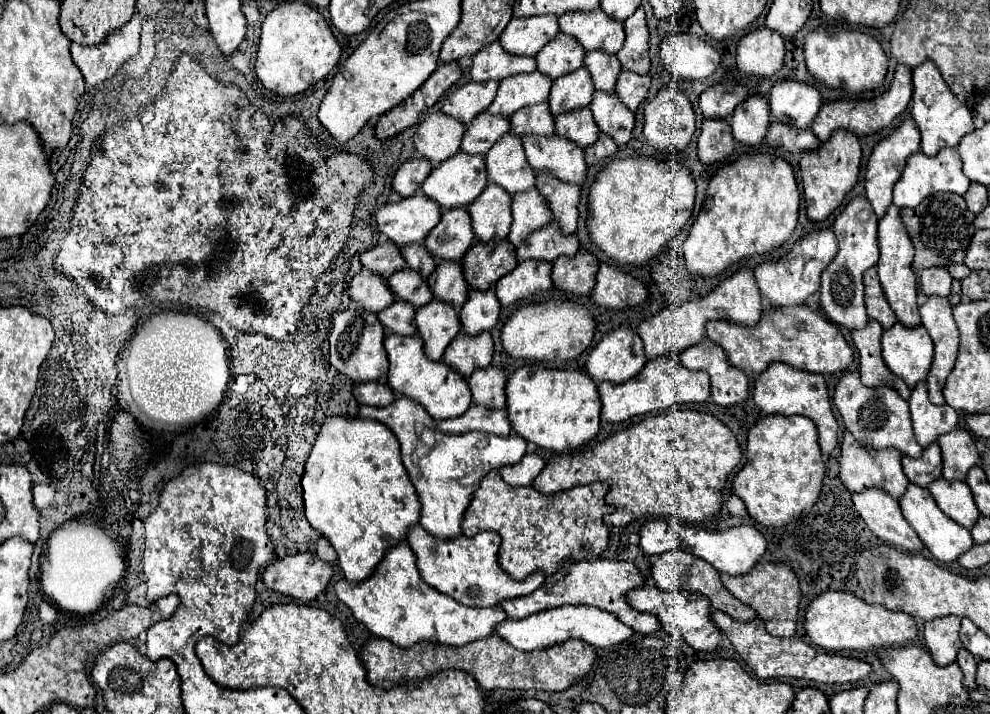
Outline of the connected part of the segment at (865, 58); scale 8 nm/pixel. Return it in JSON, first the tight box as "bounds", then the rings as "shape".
{"bounds":[805,26,887,92],"shape":[[[819,26],[817,30],[805,36],[805,62],[807,70],[831,88],[843,88],[847,92],[865,92],[877,90],[883,86],[883,78],[887,74],[887,56],[881,44],[859,30],[827,30],[827,26]]]}

